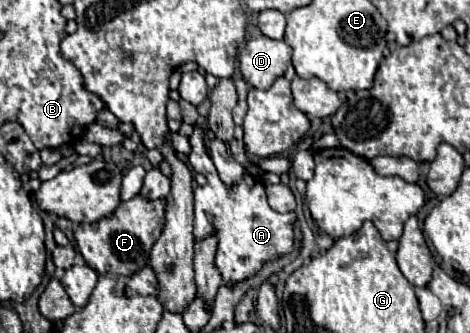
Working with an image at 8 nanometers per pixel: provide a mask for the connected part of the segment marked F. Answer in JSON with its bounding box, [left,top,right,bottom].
[75,196,163,276]

